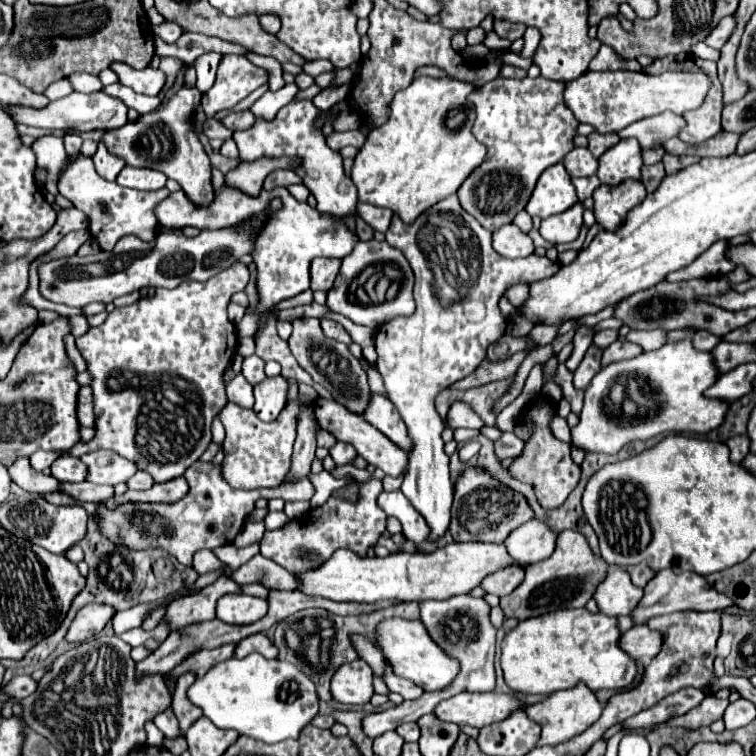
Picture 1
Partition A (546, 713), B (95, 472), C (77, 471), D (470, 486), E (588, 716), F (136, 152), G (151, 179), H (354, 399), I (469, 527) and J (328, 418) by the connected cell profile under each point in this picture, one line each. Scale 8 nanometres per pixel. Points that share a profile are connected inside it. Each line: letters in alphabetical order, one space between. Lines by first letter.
A E
B
C
D I
F
G
H
J

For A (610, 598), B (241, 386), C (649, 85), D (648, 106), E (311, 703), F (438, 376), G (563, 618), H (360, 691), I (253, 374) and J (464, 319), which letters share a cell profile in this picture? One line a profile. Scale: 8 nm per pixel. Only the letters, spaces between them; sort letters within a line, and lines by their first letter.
A
B
C D
E
F J
G
H
I

